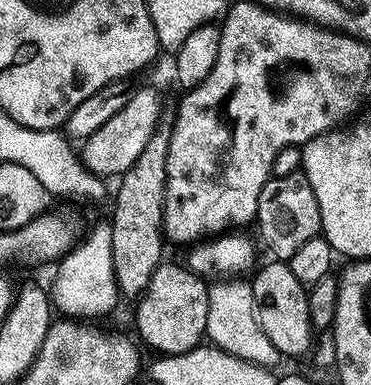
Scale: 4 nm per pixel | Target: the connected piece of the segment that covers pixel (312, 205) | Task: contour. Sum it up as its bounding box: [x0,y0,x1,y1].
[258,174,323,264]

